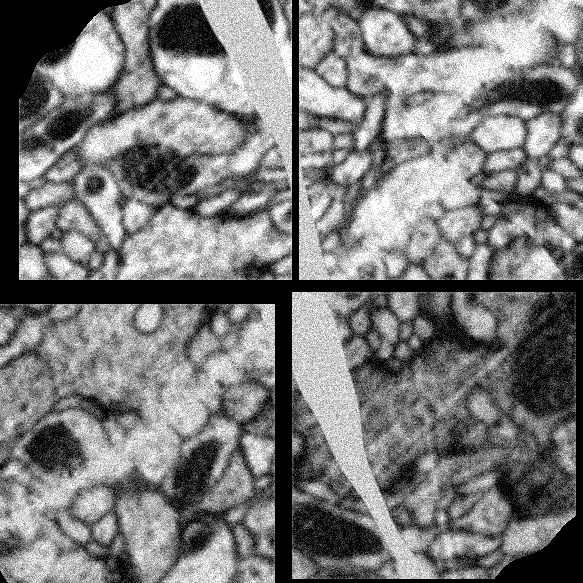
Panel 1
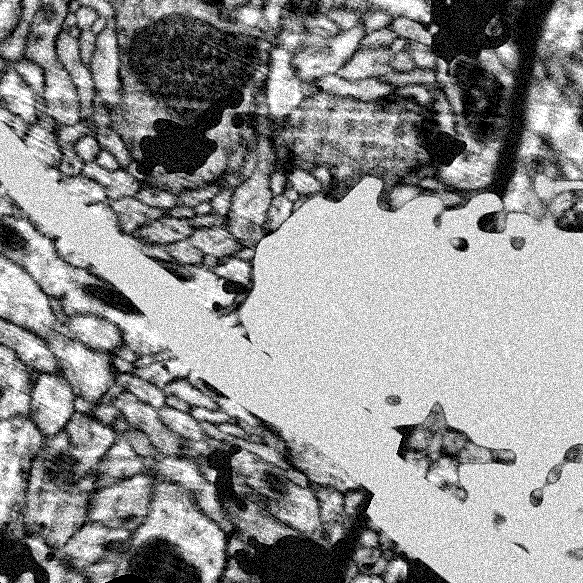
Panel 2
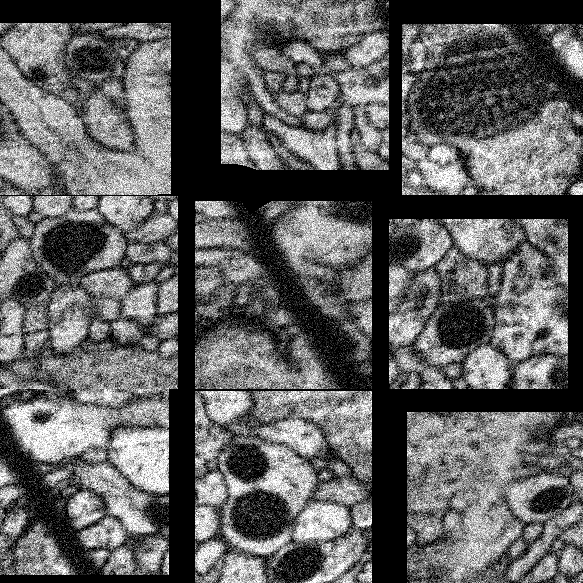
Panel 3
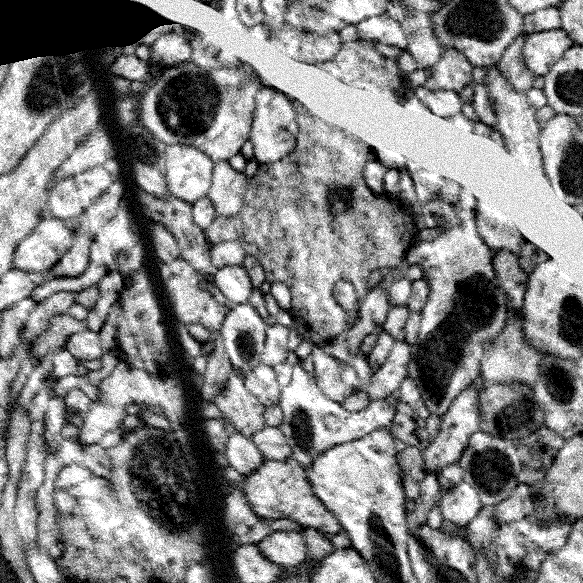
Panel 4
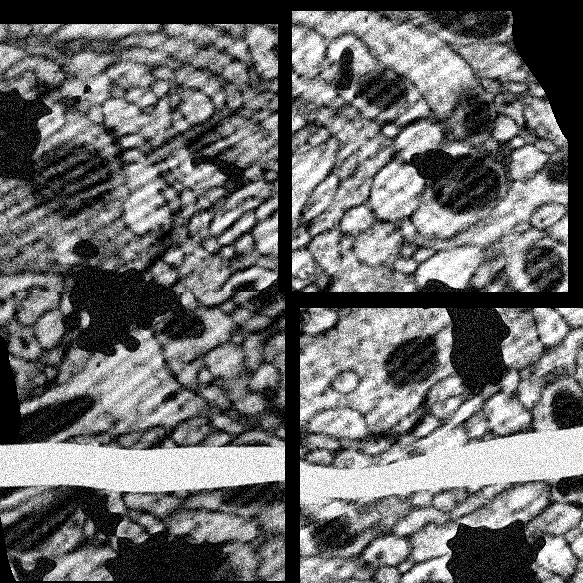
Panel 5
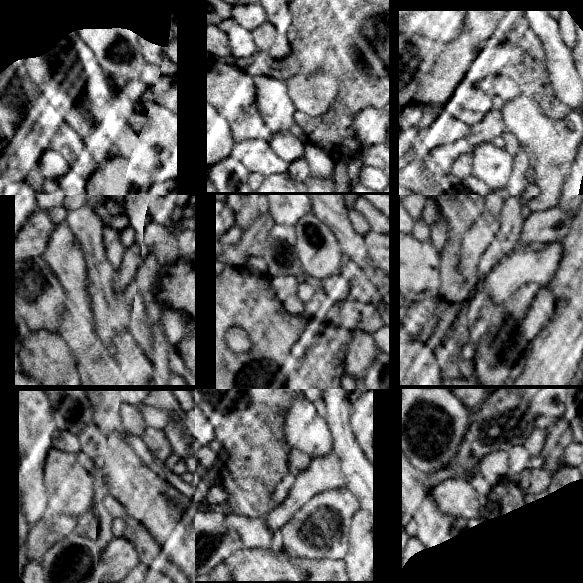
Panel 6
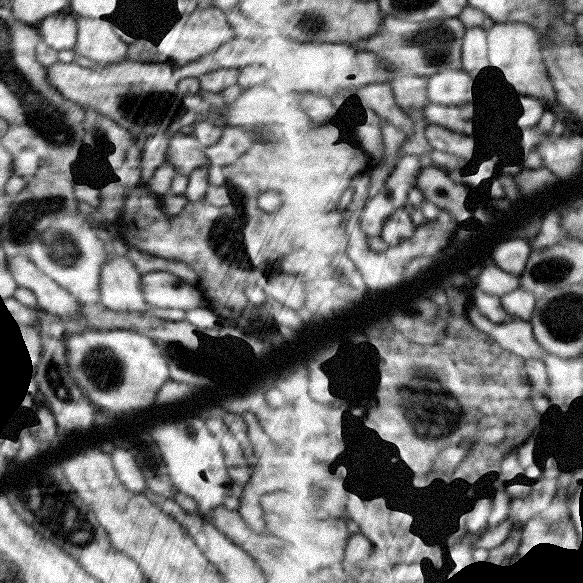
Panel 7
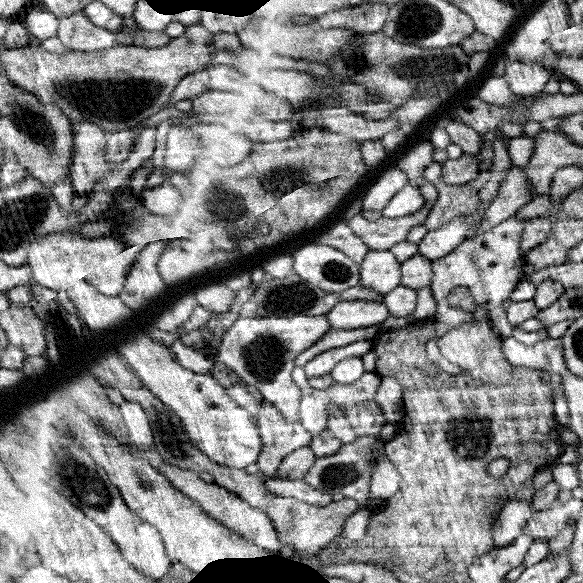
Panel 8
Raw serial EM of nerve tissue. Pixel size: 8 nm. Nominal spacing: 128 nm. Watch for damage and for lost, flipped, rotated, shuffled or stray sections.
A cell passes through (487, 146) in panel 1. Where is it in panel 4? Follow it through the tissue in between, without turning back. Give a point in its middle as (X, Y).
(285, 549)

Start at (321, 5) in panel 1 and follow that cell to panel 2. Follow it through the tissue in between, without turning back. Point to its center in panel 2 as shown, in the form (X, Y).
(54, 512)

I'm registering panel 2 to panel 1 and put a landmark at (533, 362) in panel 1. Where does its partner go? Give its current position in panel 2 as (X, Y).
(218, 78)

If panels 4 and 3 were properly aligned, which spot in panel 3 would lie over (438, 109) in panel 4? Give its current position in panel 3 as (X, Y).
(157, 308)

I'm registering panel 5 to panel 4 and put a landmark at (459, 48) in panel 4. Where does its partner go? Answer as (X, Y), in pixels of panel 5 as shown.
(544, 419)

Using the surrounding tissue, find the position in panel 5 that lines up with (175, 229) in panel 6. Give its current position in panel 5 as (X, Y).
(226, 397)

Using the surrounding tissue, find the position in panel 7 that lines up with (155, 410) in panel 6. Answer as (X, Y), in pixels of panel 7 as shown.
(247, 99)

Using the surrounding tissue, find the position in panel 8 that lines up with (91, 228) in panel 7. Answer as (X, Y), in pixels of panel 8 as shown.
(74, 227)

